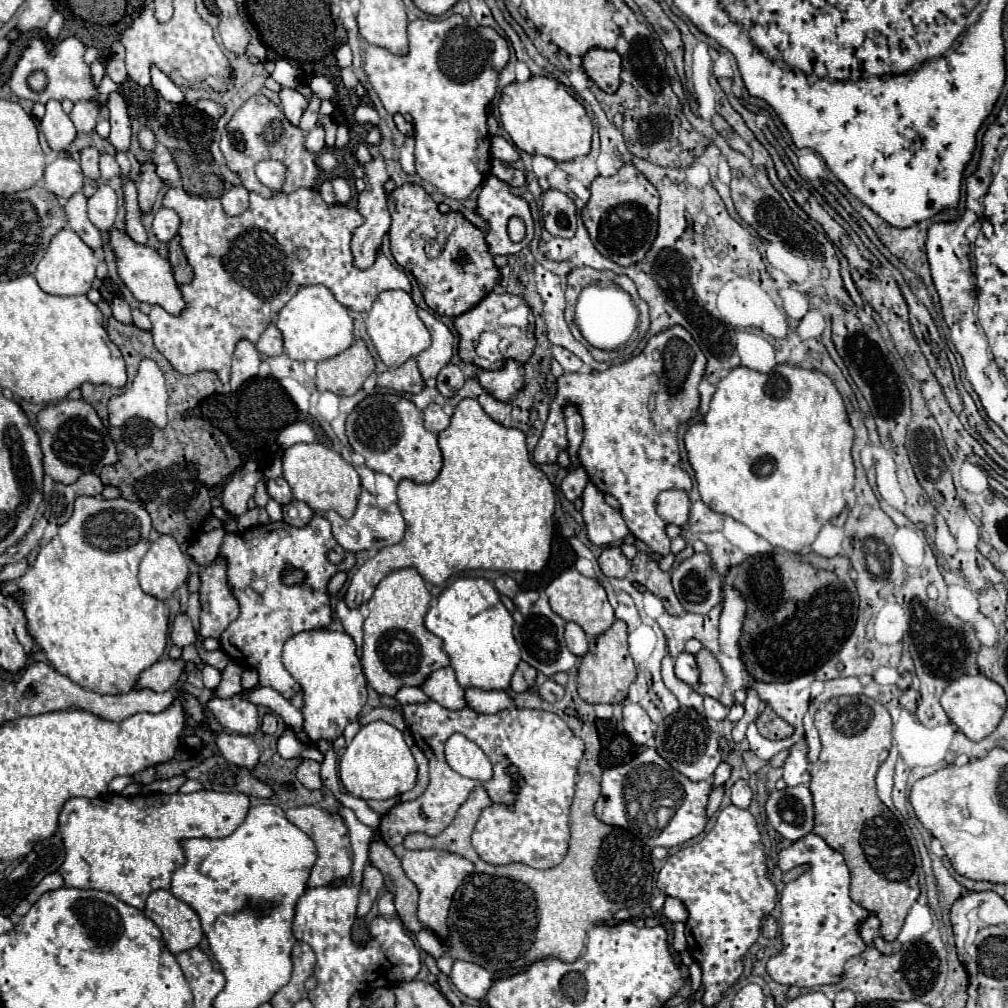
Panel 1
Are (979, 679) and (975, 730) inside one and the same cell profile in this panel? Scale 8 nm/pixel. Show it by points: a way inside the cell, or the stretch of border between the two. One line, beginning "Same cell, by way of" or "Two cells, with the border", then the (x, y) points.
Same cell, by way of (980, 705)

